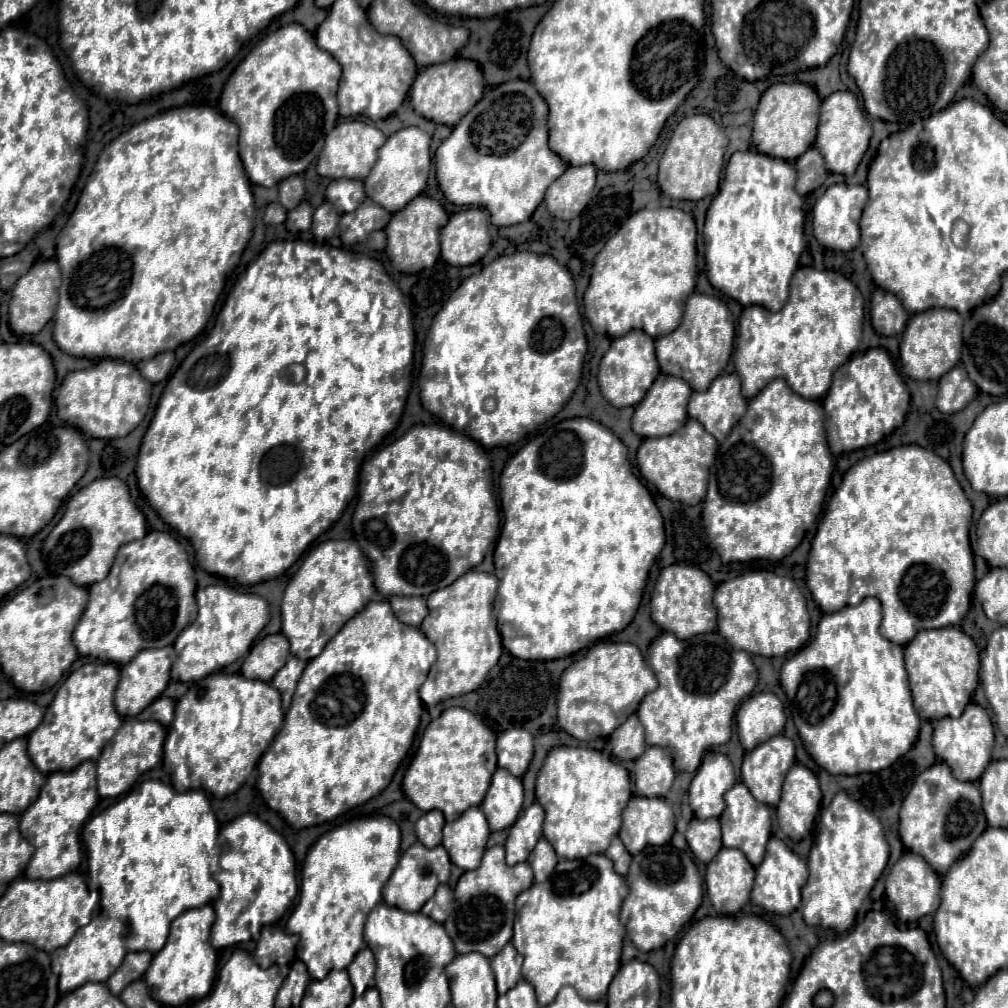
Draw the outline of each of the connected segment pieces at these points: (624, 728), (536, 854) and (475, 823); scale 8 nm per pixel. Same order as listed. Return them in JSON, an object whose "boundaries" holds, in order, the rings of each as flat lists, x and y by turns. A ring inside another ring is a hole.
{"boundaries":[[[631,714,611,736,609,736,612,754,619,760,635,760,645,752,645,732,637,718]],[[541,838,541,840,537,842,537,846,533,848,529,860,527,860,527,862,531,864,533,872,535,872,535,882,547,880,547,876,555,870,557,860,559,860,559,858,557,858,555,850,551,848,551,844,549,844,545,838]],[[469,808,455,822,443,828,443,846,447,848,451,862,461,870,475,870,483,858,489,838,489,824,481,808]]]}

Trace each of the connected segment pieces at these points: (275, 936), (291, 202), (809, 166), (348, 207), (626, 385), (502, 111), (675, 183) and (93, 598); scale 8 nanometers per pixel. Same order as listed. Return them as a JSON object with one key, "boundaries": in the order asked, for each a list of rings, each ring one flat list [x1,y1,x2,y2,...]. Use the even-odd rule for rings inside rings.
{"boundaries":[[[267,926,263,928,261,938,257,940,253,958,263,968,269,968,271,964,283,966,295,958,295,944,297,944,297,936,285,934,275,926]],[[289,176,287,180,279,182,279,202,283,204,283,208,291,210,295,208,305,196,305,186,303,186,303,178,301,176]],[[809,148,803,156,799,156,799,160,795,162,795,168,797,168,797,186,795,188,801,196,819,188,823,180,827,178,827,168,817,148]],[[347,178,333,180,333,182,327,186,325,198,327,198,327,202,333,204,333,208,335,208,339,214,353,212,353,210,365,200,363,182,361,182,361,180,347,180]],[[631,330,621,338,615,338,611,342,611,348,607,354,601,358,599,364,599,374,597,382,607,398,609,404,615,408,625,408,625,406,635,406,643,400,645,392,651,388,653,380,659,376,659,364,655,358,655,346,653,338,647,336,643,330]],[[513,80,489,90,475,108,463,116,453,128,451,136,441,142,435,152,437,182,445,198,455,206,481,206,487,208,495,226,513,226,531,218,541,204,547,186,565,172,563,160,549,150,547,104,525,80]],[[693,114,683,118,673,130,673,136,659,162,659,186,663,194,675,200,701,200,717,194,727,144,725,130,715,124,711,116]],[[151,530,145,538,121,546,109,576,103,582,95,582,93,586,89,586,89,604,81,614,79,632,77,626,73,630,77,652,81,656,95,656,99,660,123,666,129,664,135,654,145,648,171,646,179,632,195,620,195,586,195,570,189,564,187,552,171,534]]]}

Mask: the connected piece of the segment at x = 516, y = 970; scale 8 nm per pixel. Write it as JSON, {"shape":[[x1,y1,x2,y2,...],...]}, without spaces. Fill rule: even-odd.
{"shape":[[511,942,497,956,491,958,491,970,495,974,499,994,505,994,521,980,521,966,523,966,523,956,515,952]]}

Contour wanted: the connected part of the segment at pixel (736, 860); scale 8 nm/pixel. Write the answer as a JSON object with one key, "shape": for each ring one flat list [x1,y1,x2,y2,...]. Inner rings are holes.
{"shape":[[721,848,719,856,715,856,715,860,711,860,711,864,707,864,707,874,705,874,707,896,713,904,713,908,719,914,739,912,749,902,749,892,753,888,753,878,755,878,755,868,749,864,749,860,743,856,741,850]]}

